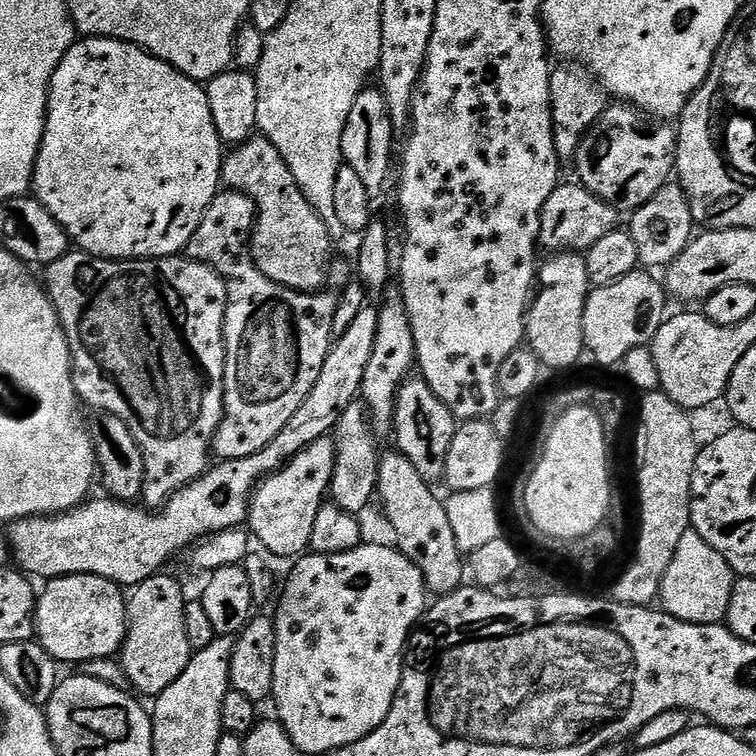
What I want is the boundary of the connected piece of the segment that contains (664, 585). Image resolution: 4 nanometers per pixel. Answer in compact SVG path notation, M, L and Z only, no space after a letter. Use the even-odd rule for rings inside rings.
M689 530L682 534L682 542L678 542L678 550L674 550L674 558L660 583L659 599L664 600L663 611L674 618L685 620L691 624L719 624L727 621L728 607L732 597L732 588L737 577L732 567L702 538L698 533Z

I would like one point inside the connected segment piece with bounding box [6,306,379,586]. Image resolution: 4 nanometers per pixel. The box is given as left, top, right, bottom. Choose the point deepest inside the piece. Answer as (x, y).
(114, 539)

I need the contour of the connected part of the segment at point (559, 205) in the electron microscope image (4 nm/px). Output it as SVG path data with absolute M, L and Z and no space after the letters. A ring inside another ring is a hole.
M579 182L561 183L550 194L540 215L540 238L538 241L545 253L559 254L573 250L587 250L598 242L598 238L606 238L606 234L617 231L616 224L622 220L621 213L604 200L600 200L589 188Z

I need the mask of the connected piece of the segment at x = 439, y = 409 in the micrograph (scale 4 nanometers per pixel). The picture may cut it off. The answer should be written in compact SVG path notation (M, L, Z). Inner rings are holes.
M409 378L401 384L400 393L396 395L395 447L403 456L410 458L410 462L414 462L414 470L418 470L424 480L436 482L443 477L446 454L450 450L450 442L457 427L456 417L432 393L423 378Z

